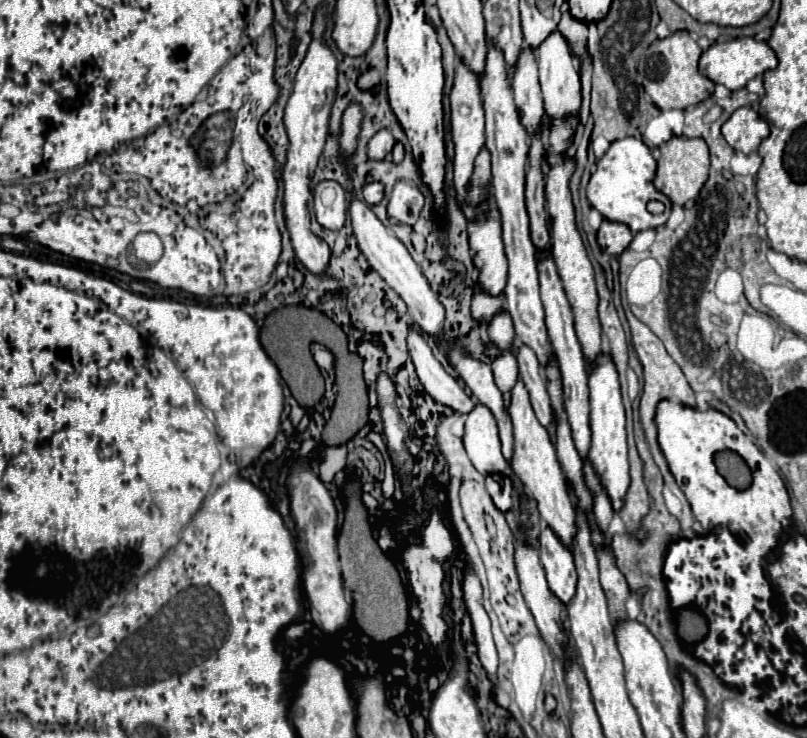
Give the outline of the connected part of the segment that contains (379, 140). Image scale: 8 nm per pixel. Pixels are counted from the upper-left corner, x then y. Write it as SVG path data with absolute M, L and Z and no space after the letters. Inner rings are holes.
M384 128L384 130L380 130L378 134L374 134L370 138L370 142L368 142L368 156L372 160L384 160L392 152L394 144L396 144L396 140L394 140L392 132Z

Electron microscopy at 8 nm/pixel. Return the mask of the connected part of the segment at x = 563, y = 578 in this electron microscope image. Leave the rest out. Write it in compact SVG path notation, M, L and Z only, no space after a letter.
M542 528L540 532L540 562L546 570L546 578L550 590L566 604L574 596L576 588L576 568L570 550L550 532L550 528Z

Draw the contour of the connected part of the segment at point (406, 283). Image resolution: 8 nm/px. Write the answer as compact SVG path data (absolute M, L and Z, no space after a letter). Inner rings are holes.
M352 198L350 200L350 216L352 216L352 228L354 228L354 236L360 244L360 250L364 252L364 256L368 258L370 266L386 280L386 284L396 290L400 294L400 298L406 302L408 312L412 316L412 320L430 336L440 338L442 330L444 330L444 306L438 300L438 294L430 288L426 276L422 274L420 266L414 262L414 258L410 256L408 248L394 236L394 232L384 226L378 216L372 212L370 204L366 204L360 198Z

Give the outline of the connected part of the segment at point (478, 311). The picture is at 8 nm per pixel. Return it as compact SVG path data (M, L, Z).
M476 288L472 298L472 316L478 322L490 322L490 318L504 308L504 296L488 296L480 288Z

